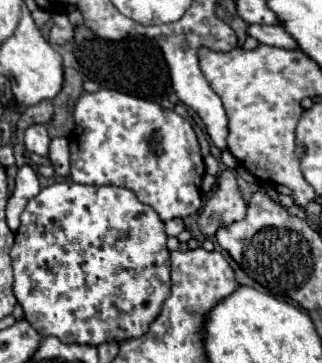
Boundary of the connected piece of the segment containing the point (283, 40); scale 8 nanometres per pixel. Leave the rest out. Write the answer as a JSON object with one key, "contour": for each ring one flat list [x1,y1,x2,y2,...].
{"contour":[[250,25,248,35,254,37,258,43,284,47,284,49,298,49,296,41,280,27,280,25]]}

